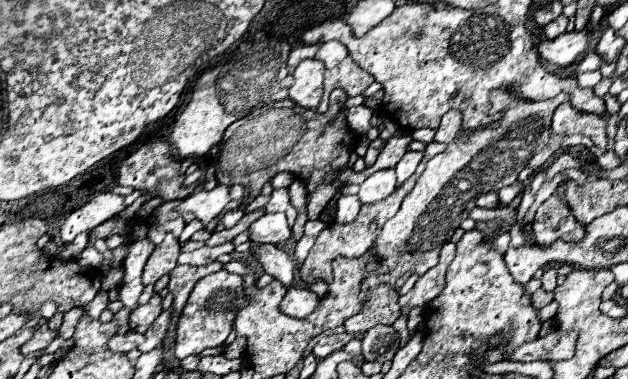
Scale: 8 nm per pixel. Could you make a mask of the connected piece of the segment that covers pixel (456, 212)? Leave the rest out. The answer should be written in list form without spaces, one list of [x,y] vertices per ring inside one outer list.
[[[492,92],[492,114],[494,112],[502,112],[506,110],[506,114],[502,116],[502,124],[494,130],[482,130],[472,134],[472,140],[466,142],[456,141],[460,137],[460,128],[462,128],[462,116],[456,110],[450,110],[444,118],[442,124],[436,130],[434,141],[446,143],[446,150],[442,154],[436,154],[424,168],[424,172],[420,174],[420,178],[416,180],[416,186],[412,188],[412,192],[404,198],[400,210],[396,212],[396,216],[392,216],[384,226],[380,236],[372,242],[370,252],[374,252],[374,256],[378,258],[378,268],[368,272],[368,276],[362,282],[362,290],[360,290],[360,298],[362,302],[362,310],[350,318],[346,318],[344,326],[346,330],[352,332],[362,332],[368,330],[376,324],[394,324],[400,316],[400,306],[398,306],[398,288],[396,288],[396,280],[400,276],[404,276],[406,272],[422,276],[426,270],[430,270],[432,266],[438,264],[438,254],[440,248],[450,242],[452,234],[460,228],[462,220],[468,218],[470,210],[476,206],[476,198],[484,192],[492,192],[492,190],[500,190],[504,186],[510,186],[516,182],[518,174],[526,168],[526,162],[534,156],[534,152],[538,152],[538,146],[544,146],[550,134],[550,120],[554,110],[566,102],[570,96],[568,94],[560,94],[556,100],[544,100],[544,102],[536,102],[536,104],[528,104],[528,100],[516,100],[514,96],[508,96],[508,92]]]

